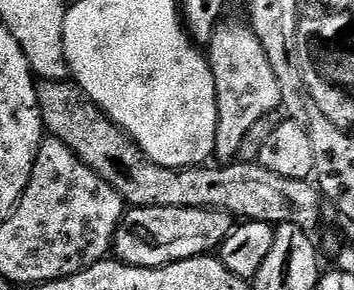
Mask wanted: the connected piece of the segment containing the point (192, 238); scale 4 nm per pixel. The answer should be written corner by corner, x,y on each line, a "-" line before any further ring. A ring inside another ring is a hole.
131,207
115,230
113,255
118,262
134,267
167,267
182,259
211,255
233,230
232,216
209,209

